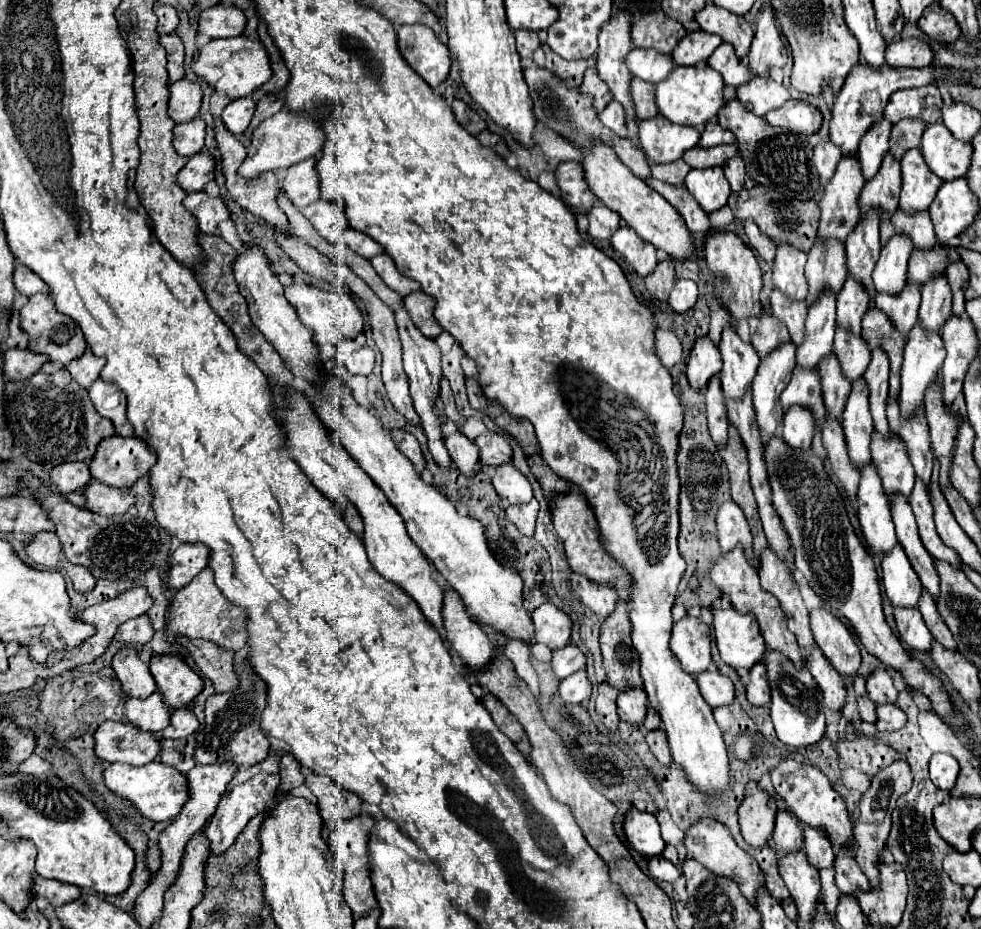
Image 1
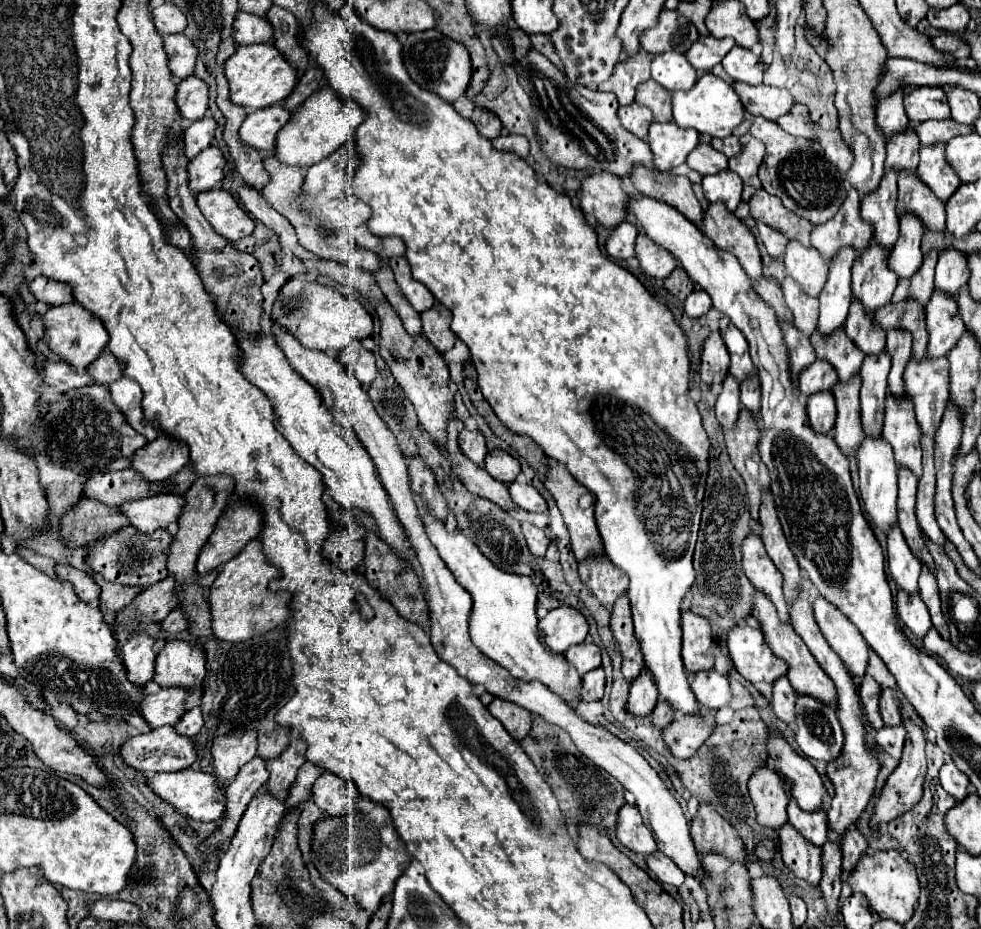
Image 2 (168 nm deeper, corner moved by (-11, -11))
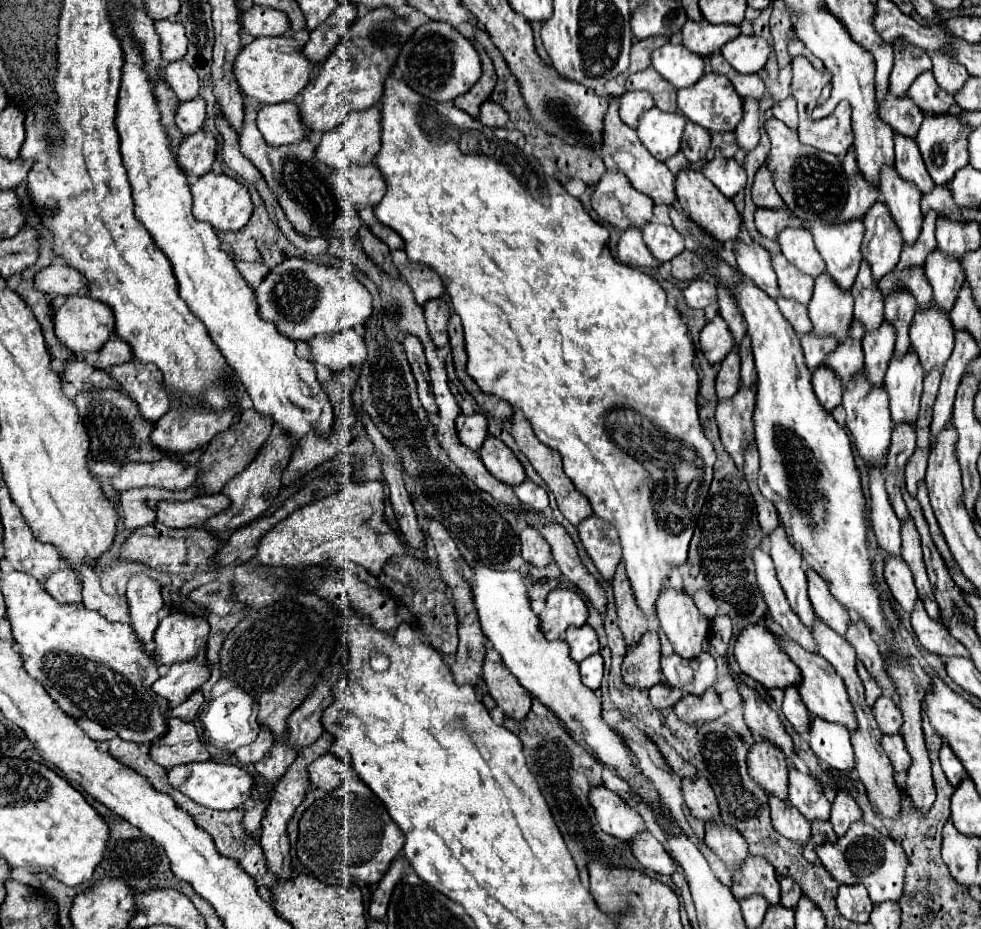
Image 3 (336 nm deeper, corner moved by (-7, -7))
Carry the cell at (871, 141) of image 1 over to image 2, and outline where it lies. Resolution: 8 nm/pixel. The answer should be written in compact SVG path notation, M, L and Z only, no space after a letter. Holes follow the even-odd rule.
M895 93L895 97L887 97L887 101L879 101L877 105L877 123L885 131L887 139L893 133L903 131L909 123L903 109L903 95L905 93Z

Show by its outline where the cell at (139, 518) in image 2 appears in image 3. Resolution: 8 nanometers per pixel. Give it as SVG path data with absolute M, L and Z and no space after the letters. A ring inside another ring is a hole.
M201 495L193 501L159 501L155 505L155 523L167 525L167 527L199 527L207 517L213 517L215 513L227 509L229 501L219 495Z

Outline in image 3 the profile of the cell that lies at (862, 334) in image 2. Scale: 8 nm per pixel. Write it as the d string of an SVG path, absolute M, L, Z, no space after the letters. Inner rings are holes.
M861 265L851 295L855 299L853 319L859 321L867 333L877 331L883 323L883 297L879 297L877 283L871 281L871 269L867 269L867 265Z

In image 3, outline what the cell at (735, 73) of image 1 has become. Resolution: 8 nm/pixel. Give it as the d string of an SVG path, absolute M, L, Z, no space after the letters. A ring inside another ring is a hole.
M739 35L733 41L729 41L727 45L723 45L721 55L735 71L739 71L743 75L747 75L747 73L751 75L751 73L759 73L765 67L769 51L771 49L765 39Z

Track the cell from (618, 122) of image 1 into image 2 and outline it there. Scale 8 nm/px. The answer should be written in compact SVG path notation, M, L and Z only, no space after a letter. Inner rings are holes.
M633 103L633 105L627 105L627 107L619 107L619 119L621 119L621 123L627 131L645 139L647 129L653 121L653 115L647 107L643 107L639 103Z

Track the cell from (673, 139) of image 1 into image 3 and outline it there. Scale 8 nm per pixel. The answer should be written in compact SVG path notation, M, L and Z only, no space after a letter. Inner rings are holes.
M653 107L639 119L637 135L657 161L665 161L675 153L679 153L685 123L687 119L683 115L663 113Z

